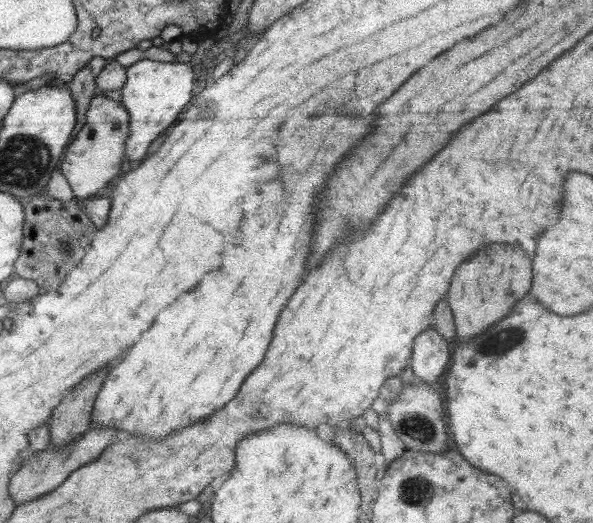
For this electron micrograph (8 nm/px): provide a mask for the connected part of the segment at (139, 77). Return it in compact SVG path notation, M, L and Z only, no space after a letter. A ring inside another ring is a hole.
M164 56L140 59L126 68L126 82L122 91L122 103L129 115L128 140L124 147L124 160L133 166L145 159L150 144L170 126L179 123L186 104L192 98L194 78L190 63L166 62Z

